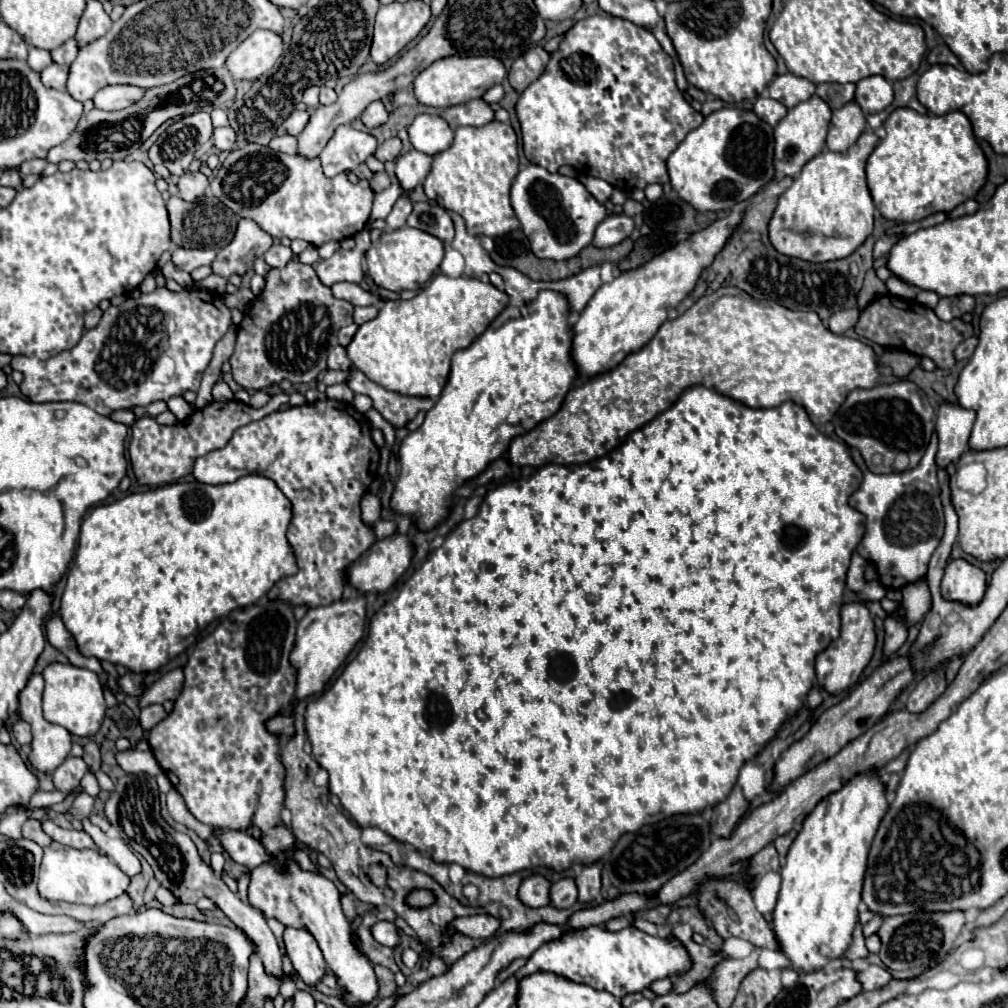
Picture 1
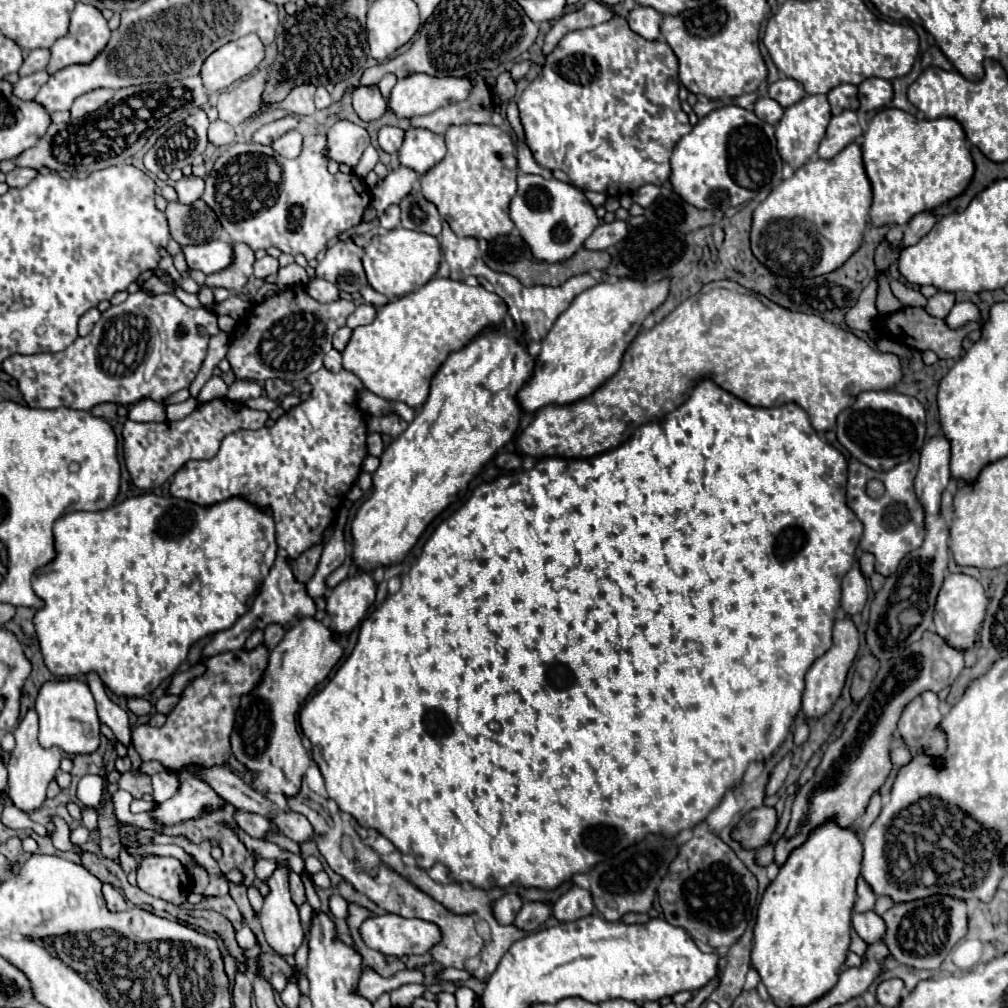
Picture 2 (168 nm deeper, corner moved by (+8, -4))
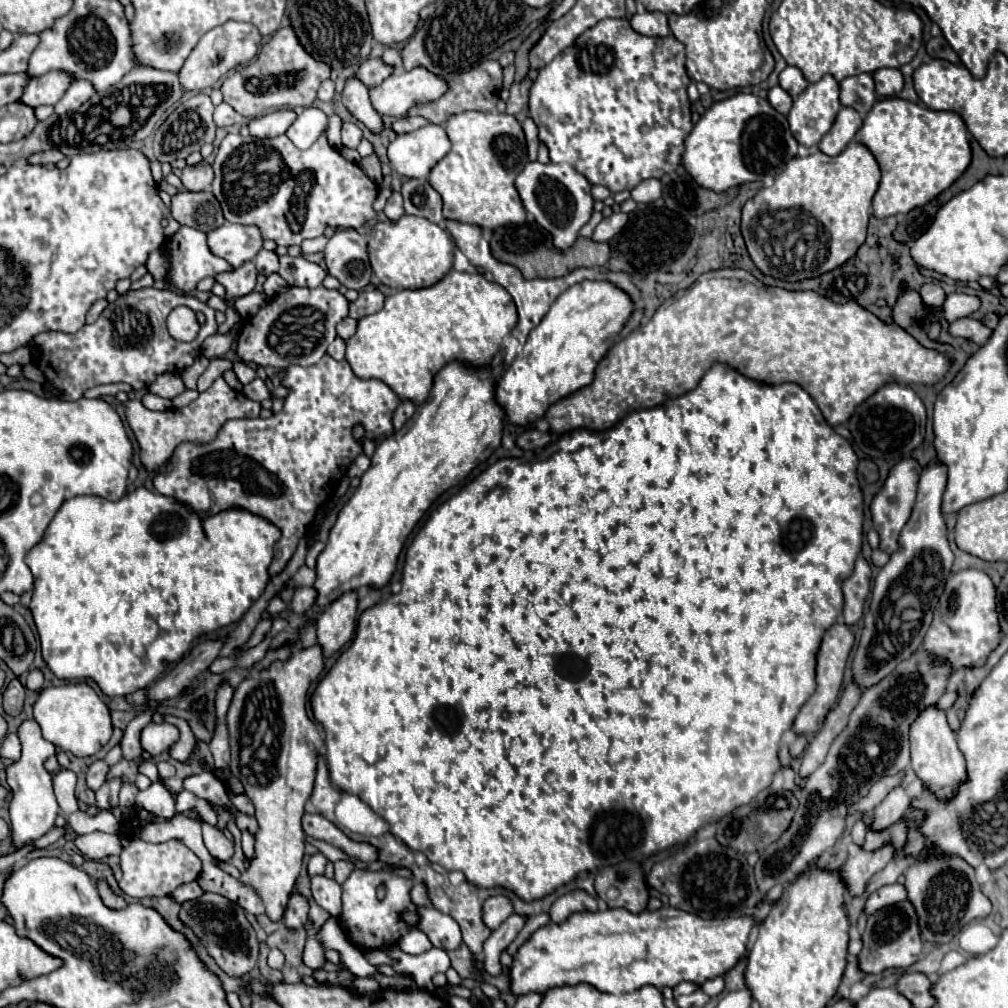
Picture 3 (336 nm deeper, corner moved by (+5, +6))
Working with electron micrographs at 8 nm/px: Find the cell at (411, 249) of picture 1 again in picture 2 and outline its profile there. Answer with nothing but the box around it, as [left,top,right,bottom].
[362,228,442,296]

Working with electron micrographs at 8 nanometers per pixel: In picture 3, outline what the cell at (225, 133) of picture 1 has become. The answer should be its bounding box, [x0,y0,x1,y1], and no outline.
[215,102,237,128]

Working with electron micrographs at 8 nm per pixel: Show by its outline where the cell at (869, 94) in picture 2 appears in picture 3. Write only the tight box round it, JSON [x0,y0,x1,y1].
[873,68,903,96]

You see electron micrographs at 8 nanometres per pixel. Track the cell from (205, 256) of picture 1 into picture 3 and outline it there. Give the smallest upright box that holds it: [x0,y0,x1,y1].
[207,224,263,268]

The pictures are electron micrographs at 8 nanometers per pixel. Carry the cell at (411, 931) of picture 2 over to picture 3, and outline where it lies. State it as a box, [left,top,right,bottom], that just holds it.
[415,906,461,950]

